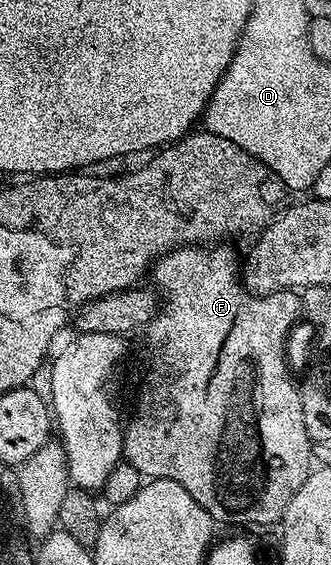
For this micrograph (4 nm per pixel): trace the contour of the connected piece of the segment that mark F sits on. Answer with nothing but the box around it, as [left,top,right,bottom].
[123,245,313,527]

